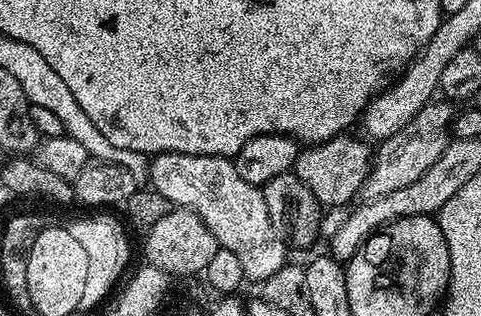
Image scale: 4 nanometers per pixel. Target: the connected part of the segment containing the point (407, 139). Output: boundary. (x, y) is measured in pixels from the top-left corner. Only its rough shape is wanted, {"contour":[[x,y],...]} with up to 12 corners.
{"contour":[[453,105],[422,106],[379,141],[364,200],[418,182],[442,158]]}

